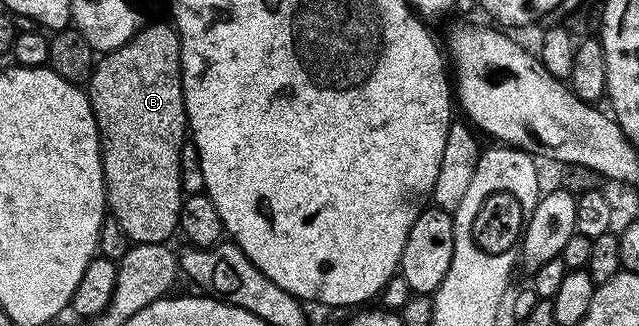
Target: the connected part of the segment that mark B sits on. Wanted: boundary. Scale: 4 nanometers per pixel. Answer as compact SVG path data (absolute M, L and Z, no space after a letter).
M168 20L147 23L127 43L120 45L118 49L108 50L105 57L93 66L93 74L87 83L87 96L97 124L97 134L101 137L101 166L105 176L105 203L108 212L123 227L123 231L129 236L130 242L139 245L164 245L170 239L172 233L178 232L177 220L181 214L181 202L183 194L181 191L181 176L179 175L179 159L181 149L187 143L187 122L185 119L185 96L183 95L183 83L181 82L181 40L176 28Z

